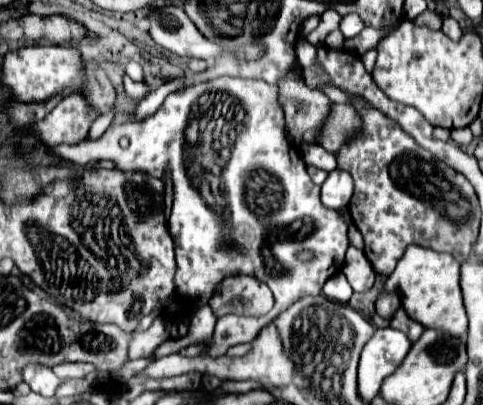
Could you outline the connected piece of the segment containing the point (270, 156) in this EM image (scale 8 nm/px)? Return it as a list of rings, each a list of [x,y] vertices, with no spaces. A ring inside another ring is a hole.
[[[220,76],[220,88],[210,88],[210,84],[200,82],[194,86],[186,86],[182,90],[172,92],[160,110],[150,116],[150,120],[142,122],[130,122],[122,126],[108,128],[106,134],[100,140],[84,140],[74,146],[58,144],[48,148],[50,156],[62,158],[74,166],[86,166],[94,160],[110,160],[116,170],[120,172],[146,172],[154,178],[160,178],[166,168],[172,170],[174,180],[174,206],[172,206],[172,220],[168,222],[168,230],[172,232],[174,240],[174,252],[176,252],[176,276],[174,286],[178,296],[194,298],[198,304],[206,304],[216,292],[218,284],[232,276],[232,274],[252,274],[258,280],[266,282],[274,294],[274,308],[260,318],[252,316],[236,316],[226,314],[216,322],[216,330],[212,340],[208,342],[208,356],[218,358],[226,354],[230,346],[252,342],[258,332],[268,326],[280,312],[284,312],[294,300],[298,300],[302,294],[318,294],[322,290],[322,284],[338,274],[344,264],[344,254],[350,246],[348,242],[348,224],[338,212],[326,208],[320,202],[320,186],[316,186],[308,172],[304,160],[298,156],[296,148],[290,146],[286,138],[286,126],[284,126],[284,112],[278,104],[278,88],[266,84],[264,80],[244,80],[244,78],[232,78],[232,76]],[[208,90],[230,90],[232,96],[238,100],[244,112],[248,112],[248,124],[244,124],[244,130],[234,142],[232,156],[224,162],[224,166],[218,170],[216,176],[206,172],[190,172],[190,156],[186,154],[186,128],[188,128],[188,116],[190,106],[198,102],[198,98]],[[126,136],[130,140],[128,148],[120,148],[120,138]],[[302,250],[312,252],[312,260],[302,262],[298,260],[298,252]]]

